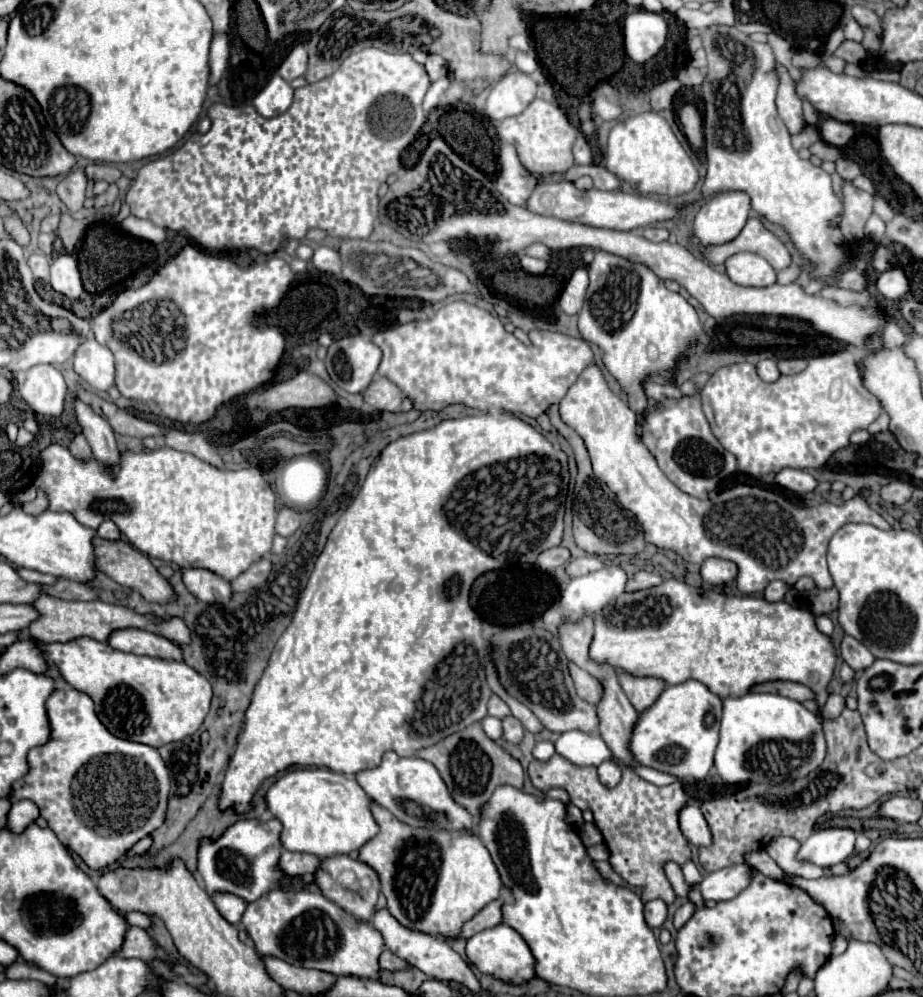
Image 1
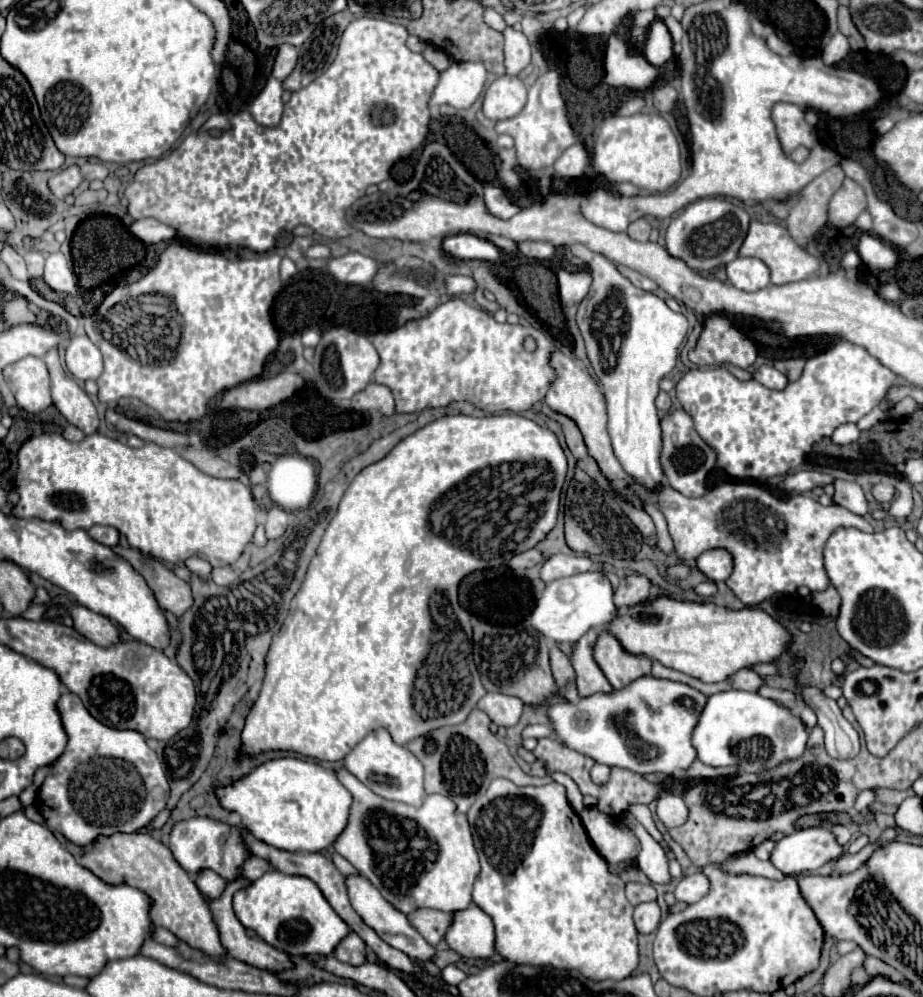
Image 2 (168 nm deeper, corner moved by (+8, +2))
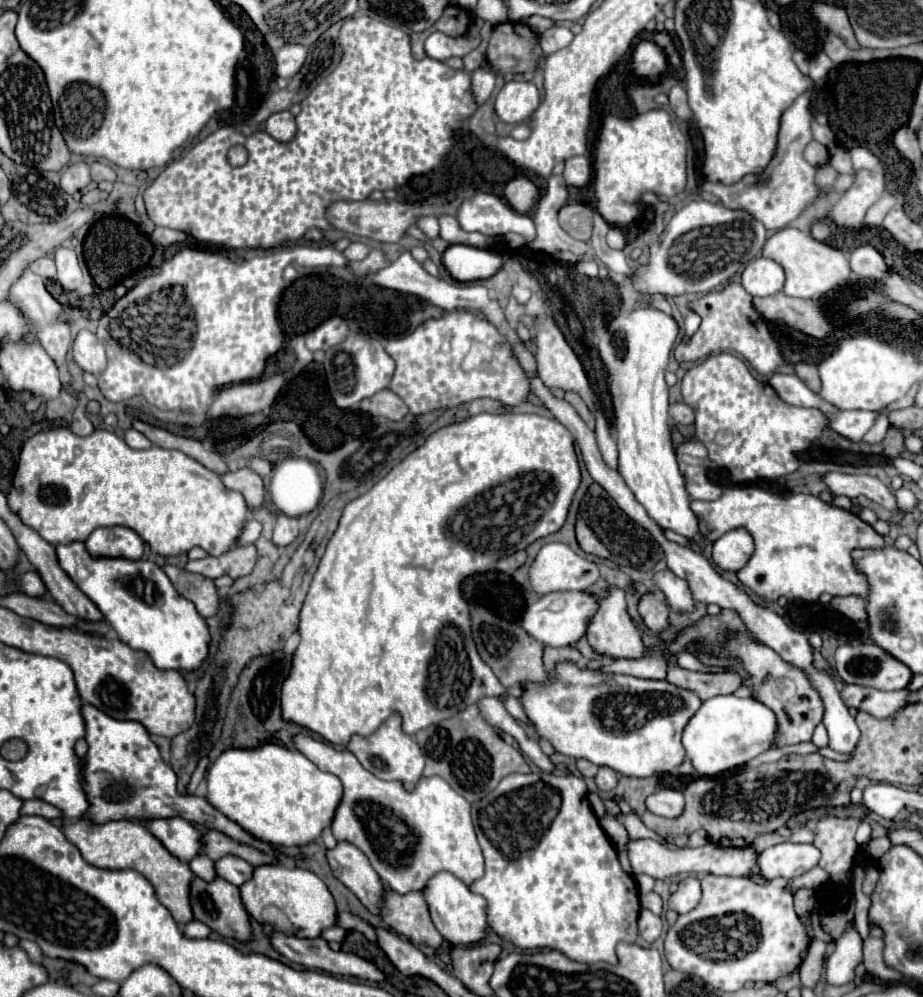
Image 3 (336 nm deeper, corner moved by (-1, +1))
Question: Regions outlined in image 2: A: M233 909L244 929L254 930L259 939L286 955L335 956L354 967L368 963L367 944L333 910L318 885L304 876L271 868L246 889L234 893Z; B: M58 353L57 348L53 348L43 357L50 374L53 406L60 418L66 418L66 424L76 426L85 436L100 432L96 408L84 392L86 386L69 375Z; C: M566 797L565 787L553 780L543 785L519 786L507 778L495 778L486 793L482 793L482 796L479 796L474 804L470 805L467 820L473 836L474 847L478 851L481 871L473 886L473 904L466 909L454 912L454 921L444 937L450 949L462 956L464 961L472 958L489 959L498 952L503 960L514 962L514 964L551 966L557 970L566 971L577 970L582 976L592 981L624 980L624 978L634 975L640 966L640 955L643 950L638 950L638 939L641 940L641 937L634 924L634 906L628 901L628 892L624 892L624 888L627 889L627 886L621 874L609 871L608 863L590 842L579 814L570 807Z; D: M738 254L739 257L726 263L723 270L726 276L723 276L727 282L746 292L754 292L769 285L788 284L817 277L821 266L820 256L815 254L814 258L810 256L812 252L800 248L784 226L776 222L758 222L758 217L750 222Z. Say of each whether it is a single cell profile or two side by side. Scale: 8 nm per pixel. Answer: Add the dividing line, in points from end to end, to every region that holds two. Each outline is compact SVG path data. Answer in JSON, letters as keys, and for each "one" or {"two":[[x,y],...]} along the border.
{"A":{"two":[[352,933],[335,948],[333,952],[335,955]]},"B":"one","C":{"two":[[473,903],[493,921],[494,946],[497,951]]},"D":{"two":[[739,257],[757,257],[769,270],[771,284]]}}

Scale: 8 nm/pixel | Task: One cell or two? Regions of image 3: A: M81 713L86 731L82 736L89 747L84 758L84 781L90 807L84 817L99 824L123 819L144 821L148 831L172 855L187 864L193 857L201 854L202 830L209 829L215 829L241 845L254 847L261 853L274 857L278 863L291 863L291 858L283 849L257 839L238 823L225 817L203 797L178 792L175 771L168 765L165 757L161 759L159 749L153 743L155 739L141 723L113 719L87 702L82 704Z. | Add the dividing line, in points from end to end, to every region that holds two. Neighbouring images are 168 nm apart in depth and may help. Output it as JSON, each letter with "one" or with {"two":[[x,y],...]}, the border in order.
{"A":{"two":[[146,822],[154,817],[176,815],[202,829]]}}

